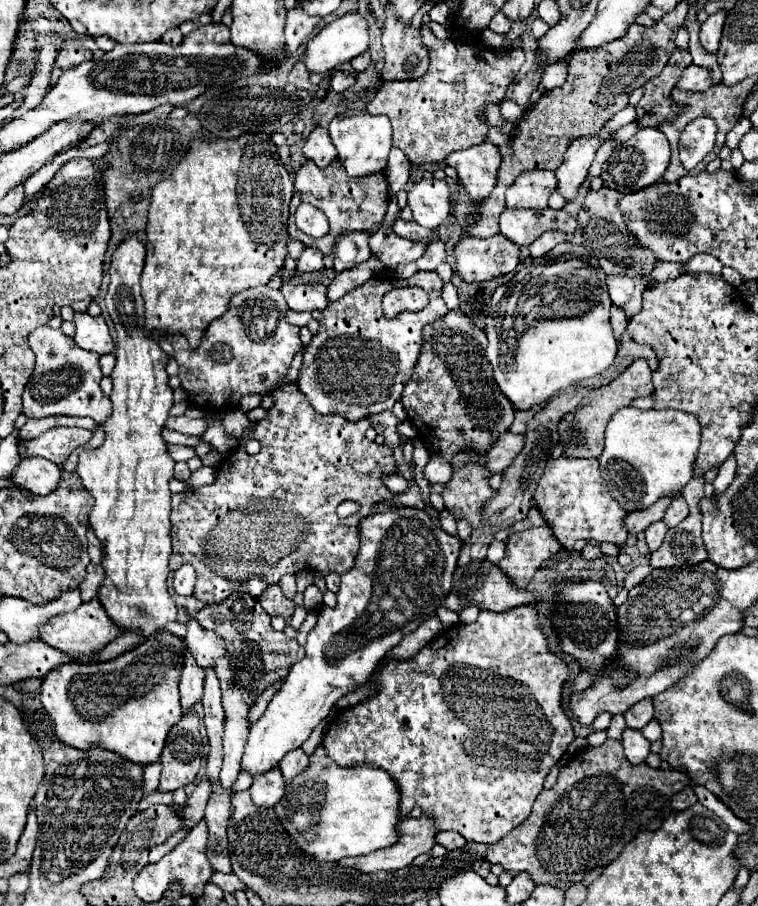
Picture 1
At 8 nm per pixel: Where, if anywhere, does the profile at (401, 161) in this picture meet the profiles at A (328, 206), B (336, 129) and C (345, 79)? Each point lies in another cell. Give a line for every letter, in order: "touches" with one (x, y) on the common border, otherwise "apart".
A: touches (387, 184)
B: touches (387, 159)
C: apart

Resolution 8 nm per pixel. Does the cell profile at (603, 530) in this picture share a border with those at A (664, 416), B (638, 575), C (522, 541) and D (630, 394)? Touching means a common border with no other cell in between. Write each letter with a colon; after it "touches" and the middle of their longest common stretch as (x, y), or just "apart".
A: touches (609, 488)
B: apart
C: touches (554, 535)
D: touches (580, 457)

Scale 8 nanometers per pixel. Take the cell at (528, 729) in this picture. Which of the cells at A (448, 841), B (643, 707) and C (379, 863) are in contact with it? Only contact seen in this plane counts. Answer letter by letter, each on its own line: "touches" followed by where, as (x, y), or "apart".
A: touches (457, 832)
B: apart
C: touches (433, 820)

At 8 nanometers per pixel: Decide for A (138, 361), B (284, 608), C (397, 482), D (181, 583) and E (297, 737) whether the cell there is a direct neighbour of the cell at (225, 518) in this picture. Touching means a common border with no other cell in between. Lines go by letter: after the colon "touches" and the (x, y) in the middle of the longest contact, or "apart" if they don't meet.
A: touches (169, 532)
B: touches (266, 589)
C: touches (387, 485)
D: touches (193, 570)
E: touches (359, 543)

